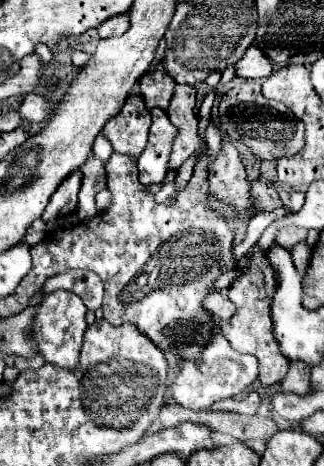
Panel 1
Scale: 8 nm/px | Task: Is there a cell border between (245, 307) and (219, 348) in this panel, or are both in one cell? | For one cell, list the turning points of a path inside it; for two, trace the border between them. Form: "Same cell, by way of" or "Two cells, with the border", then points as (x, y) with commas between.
Two cells, with the border (226, 338), (232, 345), (232, 348), (241, 353), (253, 354), (258, 362)

